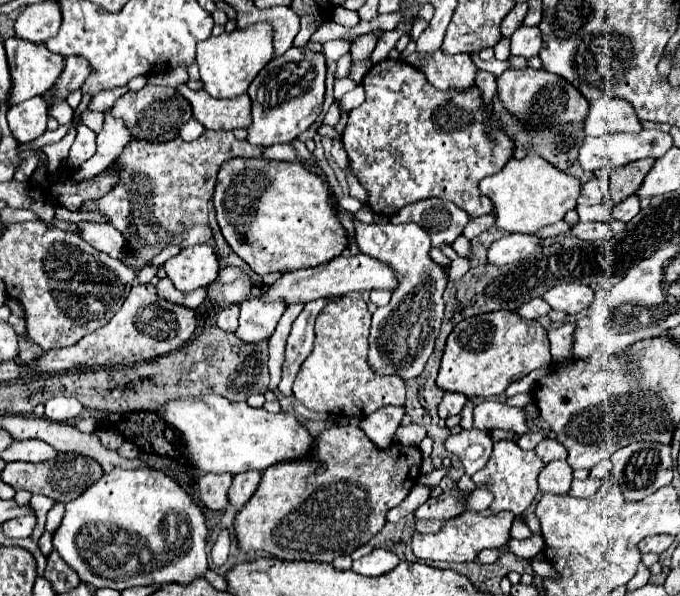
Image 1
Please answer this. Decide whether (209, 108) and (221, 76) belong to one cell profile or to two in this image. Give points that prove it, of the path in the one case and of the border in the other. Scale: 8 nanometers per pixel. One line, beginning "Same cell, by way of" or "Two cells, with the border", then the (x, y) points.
Two cells, with the border (204, 89), (207, 93), (209, 93), (211, 97), (214, 97), (215, 99), (234, 99), (235, 97), (240, 97), (241, 95), (247, 94)

